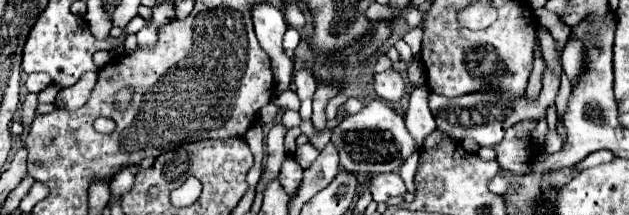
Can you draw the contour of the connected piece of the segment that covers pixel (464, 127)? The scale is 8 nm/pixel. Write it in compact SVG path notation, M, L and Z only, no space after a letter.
M545 62L545 70L542 80L540 97L536 101L528 101L528 97L520 97L512 101L508 93L492 93L492 89L484 89L484 93L468 93L468 97L440 97L436 93L428 95L428 107L432 111L432 117L436 119L436 125L446 135L454 137L456 141L462 141L466 137L472 137L478 141L478 145L494 147L502 141L504 131L512 125L516 125L522 119L540 119L546 113L546 107L555 102L560 79L557 78L552 69Z

